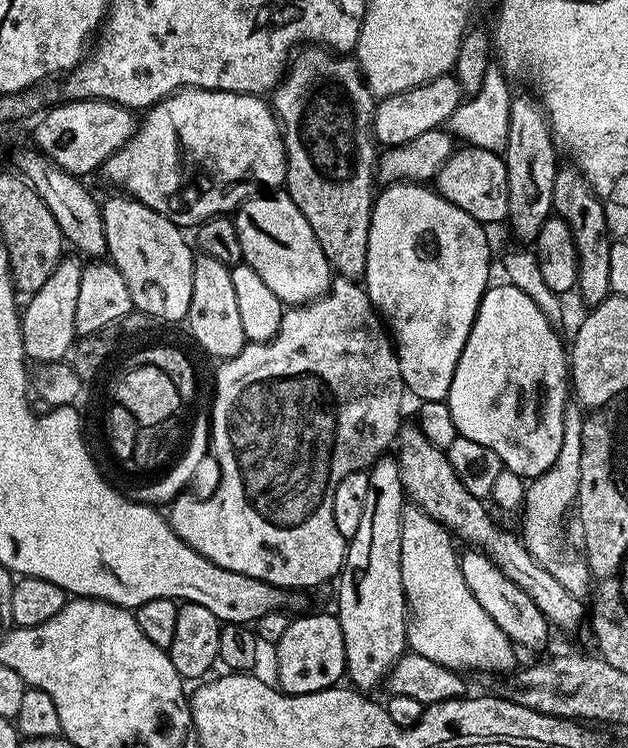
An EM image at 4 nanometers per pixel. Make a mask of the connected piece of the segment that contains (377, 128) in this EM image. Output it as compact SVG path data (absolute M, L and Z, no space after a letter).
M455 75L439 76L422 86L414 86L410 90L402 90L398 94L383 97L376 105L372 116L372 134L380 146L395 146L405 144L418 134L426 134L426 130L444 128L450 114L458 110L462 93Z

